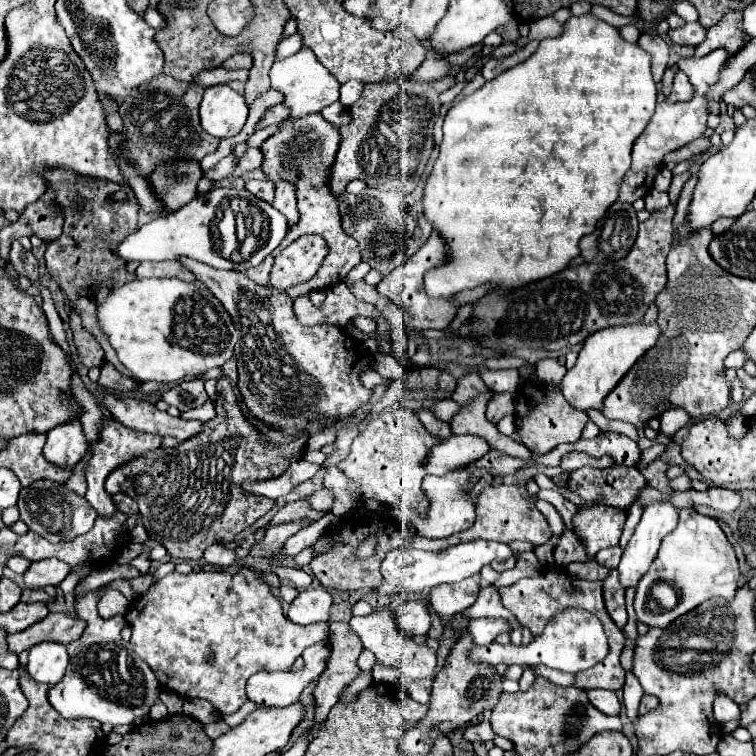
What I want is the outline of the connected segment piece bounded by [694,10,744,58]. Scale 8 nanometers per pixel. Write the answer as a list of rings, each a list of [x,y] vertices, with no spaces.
[[[730,10],[718,24],[708,28],[706,40],[696,46],[694,56],[706,56],[718,48],[724,48],[730,56],[734,56],[744,44],[744,28],[742,28],[742,10]]]

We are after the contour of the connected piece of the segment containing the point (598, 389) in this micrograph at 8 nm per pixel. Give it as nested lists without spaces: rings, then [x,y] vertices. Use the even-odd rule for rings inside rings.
[[[656,320],[602,328],[600,332],[588,336],[582,350],[578,352],[578,360],[574,368],[568,370],[564,380],[560,382],[562,394],[568,400],[568,404],[578,410],[586,410],[586,408],[600,410],[604,396],[608,396],[608,392],[620,382],[620,378],[634,366],[638,358],[642,358],[650,348],[654,348],[658,336],[660,336],[660,326]]]

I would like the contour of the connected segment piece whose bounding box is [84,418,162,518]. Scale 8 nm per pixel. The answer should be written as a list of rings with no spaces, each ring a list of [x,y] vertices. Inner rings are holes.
[[[102,418],[102,426],[100,426],[100,432],[98,432],[98,438],[90,444],[90,452],[92,452],[92,460],[88,462],[86,470],[84,470],[84,476],[86,476],[86,484],[90,486],[90,492],[86,492],[86,500],[92,504],[92,508],[98,512],[98,516],[102,518],[110,518],[114,514],[118,514],[118,508],[114,504],[114,500],[110,498],[110,494],[104,492],[104,482],[106,478],[110,476],[110,472],[114,472],[118,466],[138,458],[138,456],[144,456],[146,452],[150,450],[156,450],[160,448],[162,444],[162,438],[156,436],[156,434],[146,434],[146,432],[136,432],[136,430],[130,430],[126,426],[122,426],[120,422],[116,422],[114,418]]]

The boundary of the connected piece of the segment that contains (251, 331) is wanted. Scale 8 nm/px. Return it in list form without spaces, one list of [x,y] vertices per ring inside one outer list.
[[[300,236],[276,256],[268,286],[260,286],[244,272],[216,270],[186,256],[178,258],[224,304],[236,324],[240,334],[234,348],[238,358],[238,390],[248,412],[284,436],[298,436],[320,418],[338,422],[352,416],[374,394],[360,380],[372,368],[372,354],[358,340],[352,344],[348,332],[340,326],[300,324],[294,314],[294,300],[286,294],[288,288],[308,282],[318,274],[328,250],[328,242],[322,236]]]

